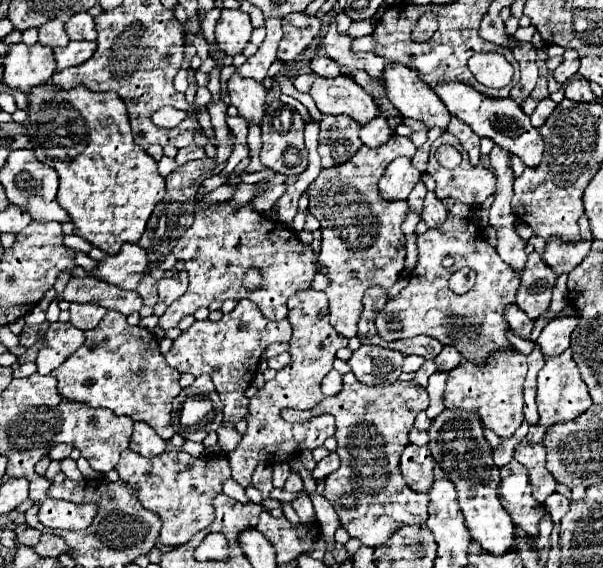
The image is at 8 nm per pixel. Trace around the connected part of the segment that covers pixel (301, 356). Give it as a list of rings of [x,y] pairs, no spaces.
[[[314,288],[300,290],[288,298],[288,322],[292,324],[292,338],[290,338],[290,362],[282,368],[262,390],[258,390],[248,406],[248,428],[242,436],[242,442],[234,452],[228,454],[228,462],[232,468],[232,478],[242,486],[250,486],[250,478],[254,468],[260,463],[276,464],[280,460],[287,460],[298,456],[302,450],[314,450],[324,444],[326,438],[334,434],[334,418],[330,414],[312,418],[308,422],[284,422],[280,416],[282,408],[300,408],[308,410],[316,406],[324,396],[320,392],[322,378],[332,370],[336,360],[336,352],[348,346],[348,340],[340,336],[328,322],[328,298],[324,292]]]

